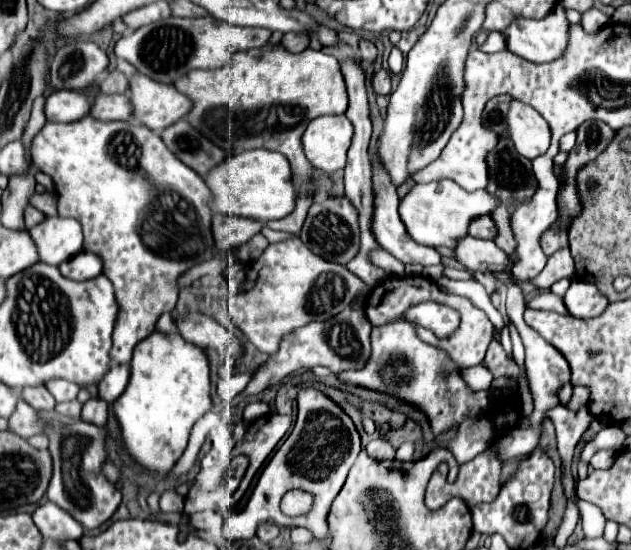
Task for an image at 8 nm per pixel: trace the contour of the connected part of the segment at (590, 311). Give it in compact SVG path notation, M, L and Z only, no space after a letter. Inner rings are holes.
M573 279L563 299L567 309L573 313L573 317L579 317L579 319L597 317L609 305L607 297L603 297L595 285L583 283L577 279Z

